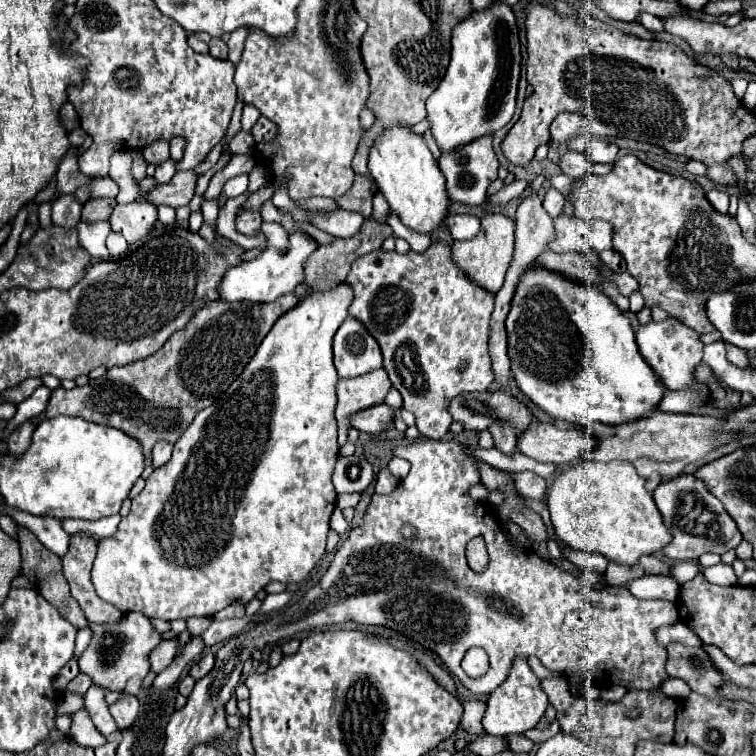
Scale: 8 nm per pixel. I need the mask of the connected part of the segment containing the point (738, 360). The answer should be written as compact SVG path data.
M727 344L727 358L731 358L731 364L735 364L737 368L747 368L747 364L749 364L747 352L733 344Z

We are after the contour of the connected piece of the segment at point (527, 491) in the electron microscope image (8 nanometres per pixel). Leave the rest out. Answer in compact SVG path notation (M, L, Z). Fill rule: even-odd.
M517 472L513 474L513 480L515 480L515 486L517 490L527 496L527 498L533 498L537 502L541 502L543 506L547 506L547 484L541 476L533 474L533 472Z

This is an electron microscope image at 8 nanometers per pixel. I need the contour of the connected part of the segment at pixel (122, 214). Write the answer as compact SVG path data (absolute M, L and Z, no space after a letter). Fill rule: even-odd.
M143 202L115 206L109 222L111 230L119 232L129 244L135 244L153 230L157 222L157 206Z

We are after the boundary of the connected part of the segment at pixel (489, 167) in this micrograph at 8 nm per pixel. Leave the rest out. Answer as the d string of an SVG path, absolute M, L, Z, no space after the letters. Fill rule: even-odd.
M481 136L479 140L473 140L473 144L465 144L463 148L455 148L455 152L441 152L439 168L443 176L447 178L447 190L451 194L453 202L463 202L471 206L479 206L485 202L485 192L493 180L497 180L497 158L493 152L493 136Z

